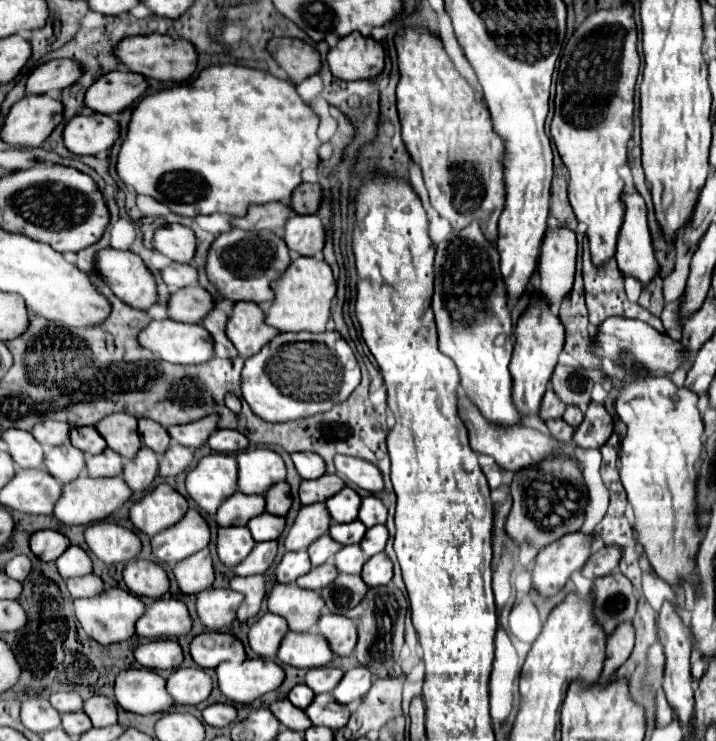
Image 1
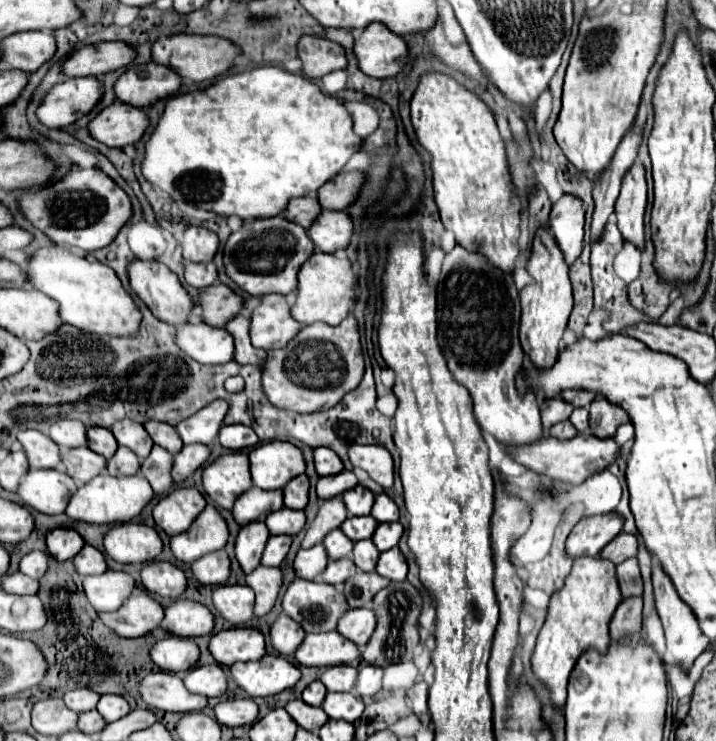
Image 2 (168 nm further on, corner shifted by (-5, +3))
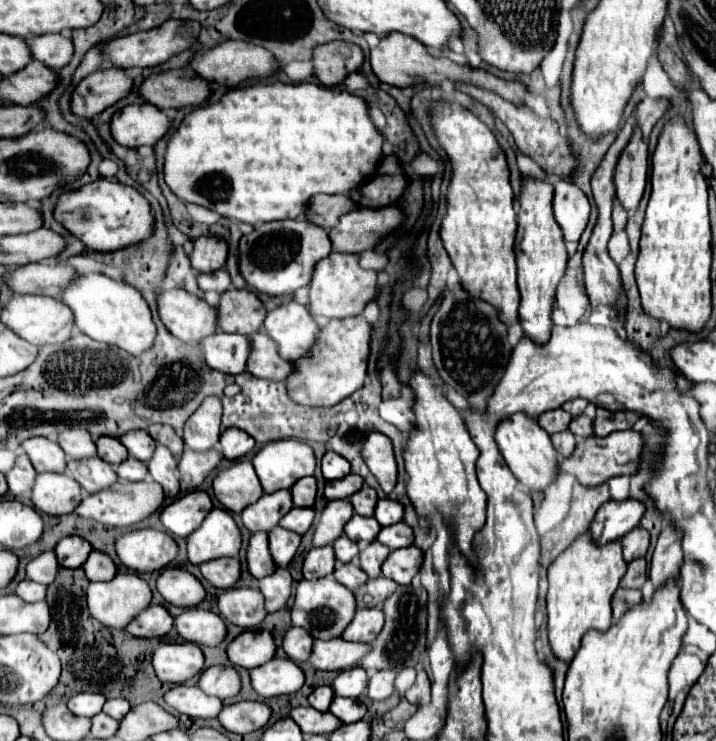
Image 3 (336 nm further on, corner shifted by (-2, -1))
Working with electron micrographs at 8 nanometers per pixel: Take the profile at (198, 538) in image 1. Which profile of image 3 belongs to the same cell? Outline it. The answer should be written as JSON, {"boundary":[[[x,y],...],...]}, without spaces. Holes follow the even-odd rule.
{"boundary":[[[215,507],[199,529],[187,537],[187,559],[201,565],[219,557],[235,557],[241,547],[241,533],[227,509]]]}

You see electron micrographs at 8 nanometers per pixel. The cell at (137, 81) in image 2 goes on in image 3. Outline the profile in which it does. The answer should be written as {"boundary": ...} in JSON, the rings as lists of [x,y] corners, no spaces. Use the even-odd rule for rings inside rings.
{"boundary":[[[169,69],[151,73],[139,85],[139,97],[159,109],[199,105],[209,97],[209,83],[195,77],[191,69]]]}

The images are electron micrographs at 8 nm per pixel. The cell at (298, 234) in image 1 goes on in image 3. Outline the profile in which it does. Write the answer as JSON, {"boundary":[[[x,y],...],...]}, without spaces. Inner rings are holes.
{"boundary":[[[393,205],[383,209],[355,209],[339,217],[339,223],[329,229],[333,251],[339,253],[361,253],[373,249],[377,241],[397,227],[401,211]]]}

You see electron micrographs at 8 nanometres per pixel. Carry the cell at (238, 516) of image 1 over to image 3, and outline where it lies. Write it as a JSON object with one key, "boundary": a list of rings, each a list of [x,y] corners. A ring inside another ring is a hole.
{"boundary":[[[289,491],[263,493],[255,503],[251,503],[243,509],[241,521],[251,533],[255,533],[259,529],[271,531],[291,507],[293,507],[293,503],[291,503]]]}

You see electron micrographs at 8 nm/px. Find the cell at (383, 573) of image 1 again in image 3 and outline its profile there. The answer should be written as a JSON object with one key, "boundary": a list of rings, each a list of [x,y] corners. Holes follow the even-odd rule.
{"boundary":[[[413,545],[403,547],[403,549],[395,549],[395,551],[389,553],[381,571],[387,579],[393,579],[399,585],[407,585],[407,583],[411,583],[411,579],[419,571],[421,559],[423,559],[421,551]]]}

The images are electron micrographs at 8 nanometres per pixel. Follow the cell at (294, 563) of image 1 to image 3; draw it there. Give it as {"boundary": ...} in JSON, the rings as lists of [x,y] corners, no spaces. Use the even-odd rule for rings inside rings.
{"boundary":[[[331,545],[325,547],[313,547],[305,559],[303,559],[303,577],[305,579],[319,579],[329,573],[333,573],[335,567],[335,553]]]}

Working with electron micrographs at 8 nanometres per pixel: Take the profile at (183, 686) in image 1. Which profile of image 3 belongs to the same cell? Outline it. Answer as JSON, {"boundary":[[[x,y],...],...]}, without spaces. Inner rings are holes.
{"boundary":[[[215,665],[201,673],[197,687],[207,695],[227,699],[227,697],[235,697],[239,693],[241,681],[239,681],[237,671],[231,665]]]}

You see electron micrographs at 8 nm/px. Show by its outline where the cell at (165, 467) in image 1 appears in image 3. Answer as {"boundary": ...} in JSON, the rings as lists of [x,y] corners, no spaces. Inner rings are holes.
{"boundary":[[[185,449],[179,459],[181,473],[181,491],[193,491],[203,483],[203,479],[219,465],[221,453],[217,449],[209,451],[193,451]]]}

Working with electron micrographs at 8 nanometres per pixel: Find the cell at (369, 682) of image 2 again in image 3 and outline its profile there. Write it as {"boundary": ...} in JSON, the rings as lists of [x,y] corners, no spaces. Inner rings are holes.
{"boundary":[[[375,671],[375,673],[371,673],[369,683],[367,683],[367,697],[373,699],[373,701],[387,699],[395,689],[393,679],[395,679],[393,671]]]}

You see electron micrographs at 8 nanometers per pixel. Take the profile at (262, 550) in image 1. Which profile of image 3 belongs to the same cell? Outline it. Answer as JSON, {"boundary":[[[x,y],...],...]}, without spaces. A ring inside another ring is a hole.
{"boundary":[[[275,527],[269,531],[269,551],[277,567],[287,567],[293,559],[301,537],[297,533],[289,533],[287,529]]]}

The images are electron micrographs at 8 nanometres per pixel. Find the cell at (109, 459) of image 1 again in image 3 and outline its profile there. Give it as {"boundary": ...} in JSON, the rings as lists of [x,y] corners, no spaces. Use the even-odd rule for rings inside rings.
{"boundary":[[[129,455],[123,463],[115,465],[115,473],[123,481],[143,481],[147,477],[147,465]]]}

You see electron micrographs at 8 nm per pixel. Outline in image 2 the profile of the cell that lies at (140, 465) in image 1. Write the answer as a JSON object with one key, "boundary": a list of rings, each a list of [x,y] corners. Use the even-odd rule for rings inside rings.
{"boundary":[[[154,445],[152,453],[146,459],[142,459],[140,473],[150,481],[152,489],[158,495],[166,495],[174,487],[170,469],[172,469],[172,455],[160,445]]]}

